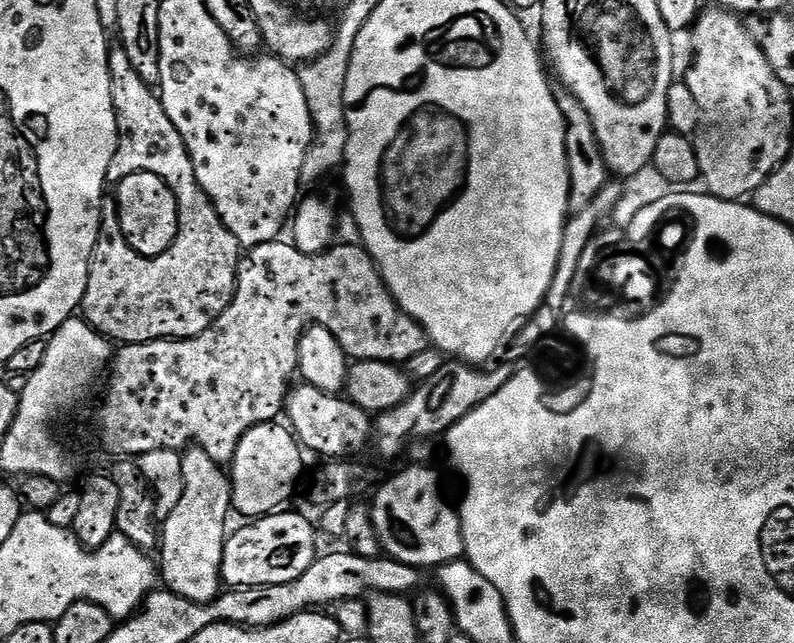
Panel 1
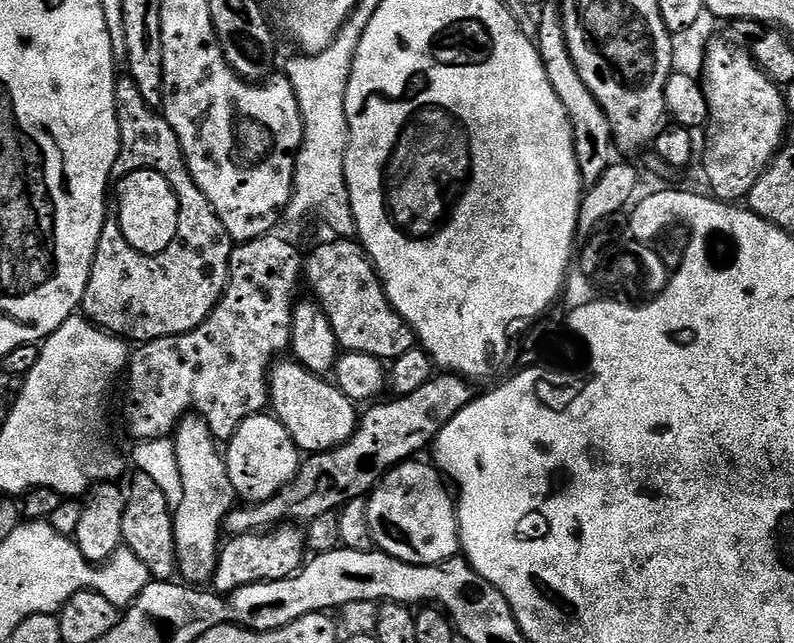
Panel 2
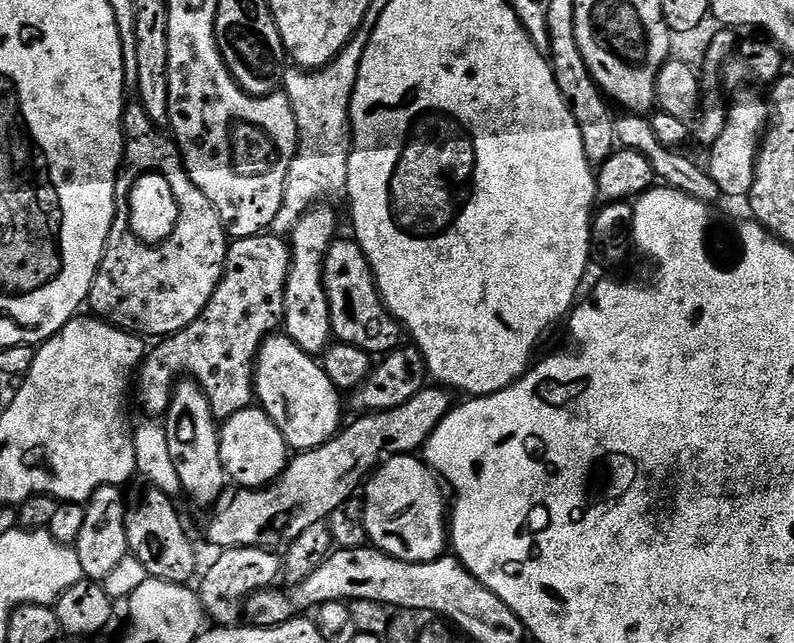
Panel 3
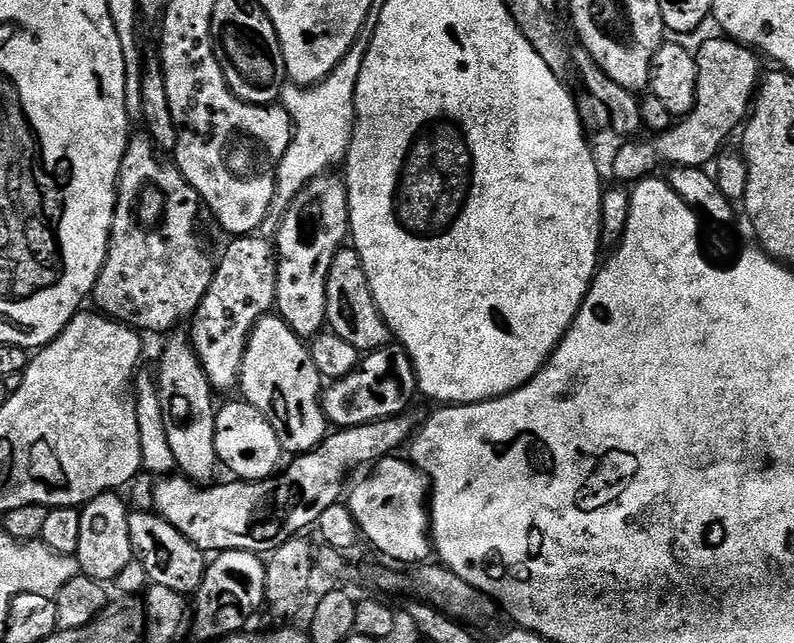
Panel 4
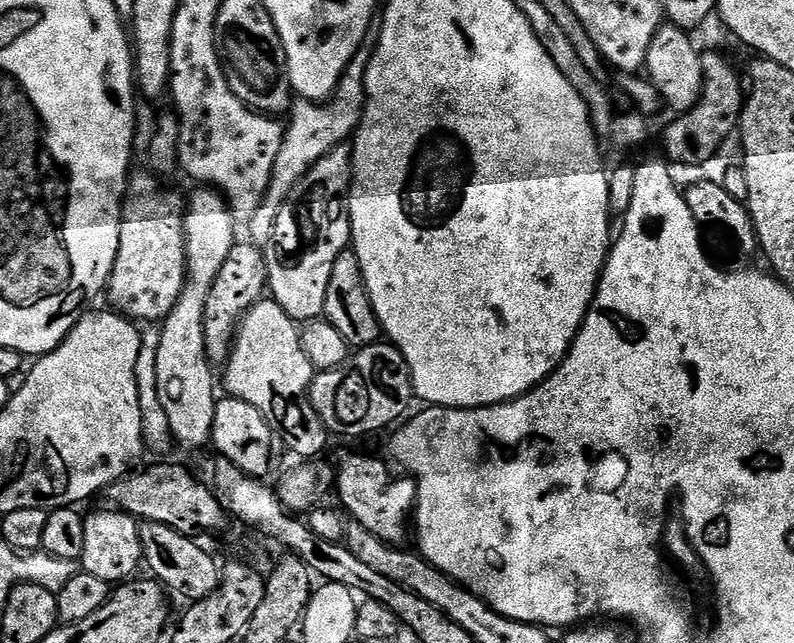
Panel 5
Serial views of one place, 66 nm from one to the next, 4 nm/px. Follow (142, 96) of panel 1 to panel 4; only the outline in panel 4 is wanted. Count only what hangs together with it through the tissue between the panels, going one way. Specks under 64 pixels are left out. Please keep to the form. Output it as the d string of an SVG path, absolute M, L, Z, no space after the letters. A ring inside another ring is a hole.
M140 130L140 132L131 137L126 146L126 154L122 158L122 170L120 171L120 183L116 185L116 202L117 205L124 206L124 204L136 202L145 189L156 188L164 196L164 214L162 223L159 226L153 227L149 230L144 226L135 226L136 228L120 228L121 226L113 227L112 237L108 243L108 257L106 262L102 266L100 271L100 277L96 280L96 290L94 293L94 301L96 300L95 307L99 309L103 315L108 316L111 320L117 320L120 324L126 324L130 328L136 329L137 332L141 334L147 334L147 332L168 332L171 328L176 328L180 323L187 321L189 318L196 315L198 306L202 302L202 298L210 290L210 282L214 278L216 273L217 261L214 259L214 256L211 256L208 253L208 248L204 245L204 240L202 237L196 233L196 227L200 224L200 208L202 212L202 201L200 195L194 190L194 186L190 186L190 182L186 182L186 178L180 172L179 168L176 167L175 163L169 162L168 164L165 157L162 155L159 148L156 147L156 144L152 139L148 137L147 131Z

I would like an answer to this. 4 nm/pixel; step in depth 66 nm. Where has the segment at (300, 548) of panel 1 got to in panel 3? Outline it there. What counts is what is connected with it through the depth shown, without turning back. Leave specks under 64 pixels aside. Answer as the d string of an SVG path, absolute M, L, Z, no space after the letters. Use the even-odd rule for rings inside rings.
M230 548L217 556L220 557L209 566L204 581L198 584L200 601L204 603L207 615L216 619L213 621L217 625L236 626L241 623L245 600L253 592L277 583L282 572L282 560L275 551L266 548Z

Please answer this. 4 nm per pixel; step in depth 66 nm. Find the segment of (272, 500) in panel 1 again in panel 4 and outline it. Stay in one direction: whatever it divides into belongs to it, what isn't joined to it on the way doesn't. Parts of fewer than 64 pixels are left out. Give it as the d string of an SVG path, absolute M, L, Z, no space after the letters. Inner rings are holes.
M239 403L228 404L225 408L223 405L216 413L214 446L216 447L217 461L223 467L225 464L236 475L233 477L244 482L268 480L275 477L281 467L280 456L282 457L278 434L270 426L267 418L253 404Z

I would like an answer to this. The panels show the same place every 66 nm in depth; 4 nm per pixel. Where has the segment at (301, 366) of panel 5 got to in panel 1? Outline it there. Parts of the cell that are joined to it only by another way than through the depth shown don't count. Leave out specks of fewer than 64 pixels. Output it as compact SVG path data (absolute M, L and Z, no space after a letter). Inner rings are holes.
M303 382L289 391L286 417L291 431L309 453L317 452L320 458L352 458L355 452L369 447L374 436L374 420L357 404L340 394L329 394Z

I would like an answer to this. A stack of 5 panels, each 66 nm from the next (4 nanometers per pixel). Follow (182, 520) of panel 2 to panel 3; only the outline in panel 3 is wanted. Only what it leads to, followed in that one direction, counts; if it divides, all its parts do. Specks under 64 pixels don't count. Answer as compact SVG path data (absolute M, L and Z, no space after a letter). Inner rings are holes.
M184 378L175 385L162 423L166 430L166 442L170 442L170 458L174 458L183 495L188 495L196 504L215 505L225 495L226 485L220 457L220 428L216 417L212 415L206 394L195 380Z

